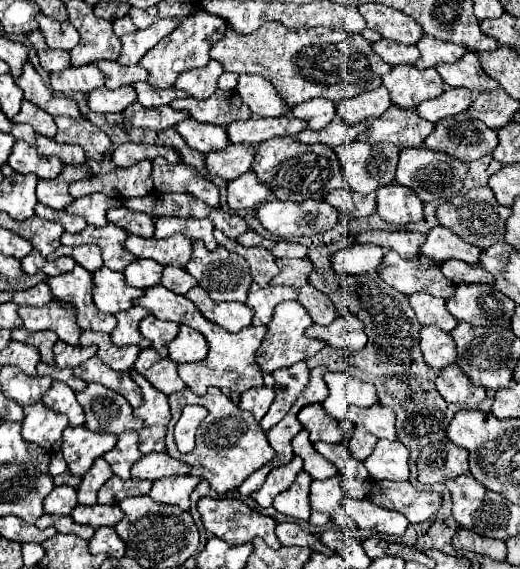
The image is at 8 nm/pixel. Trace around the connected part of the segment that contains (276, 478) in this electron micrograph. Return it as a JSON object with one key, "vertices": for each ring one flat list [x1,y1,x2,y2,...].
{"vertices":[[295,455,285,467,273,469,273,471,267,475,263,487,261,487,259,491,255,491,251,497,253,497,261,507,271,507,273,497,279,495,279,493,283,493,285,489,289,489,301,469,303,469,303,461,301,461,301,457]]}

